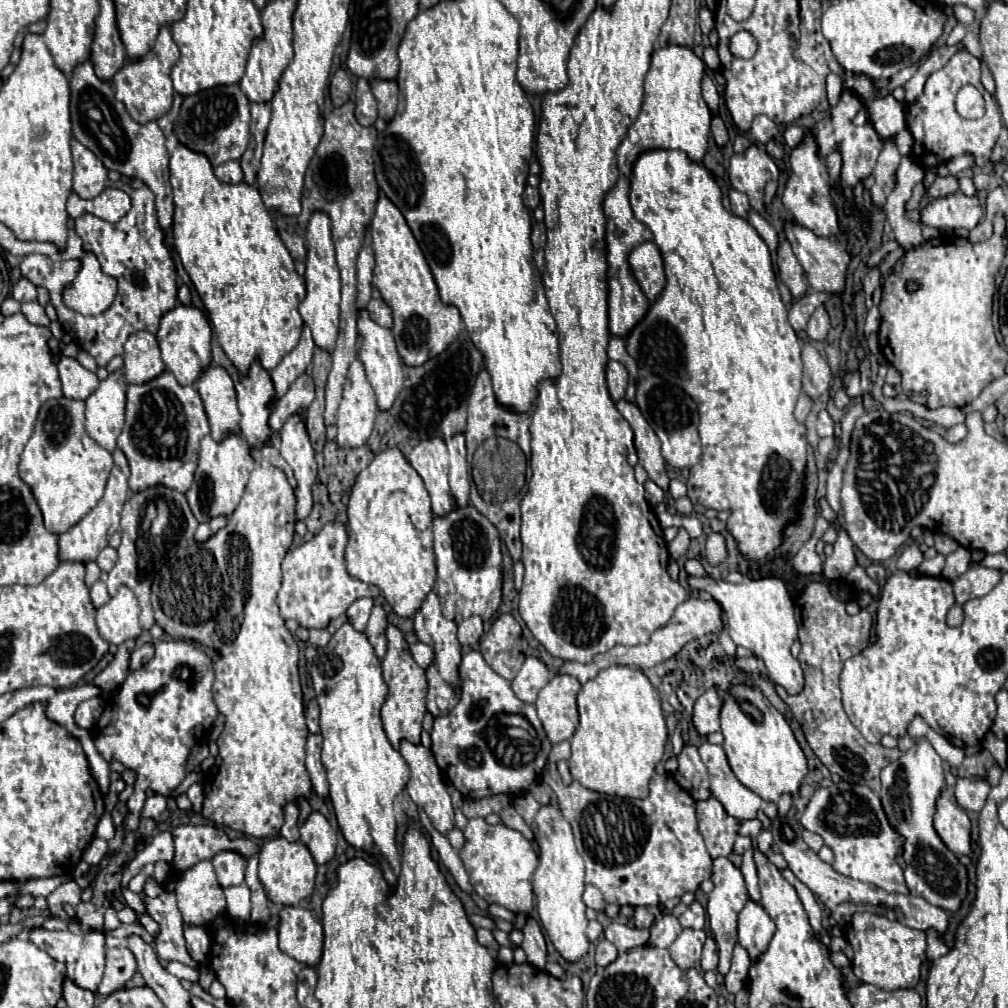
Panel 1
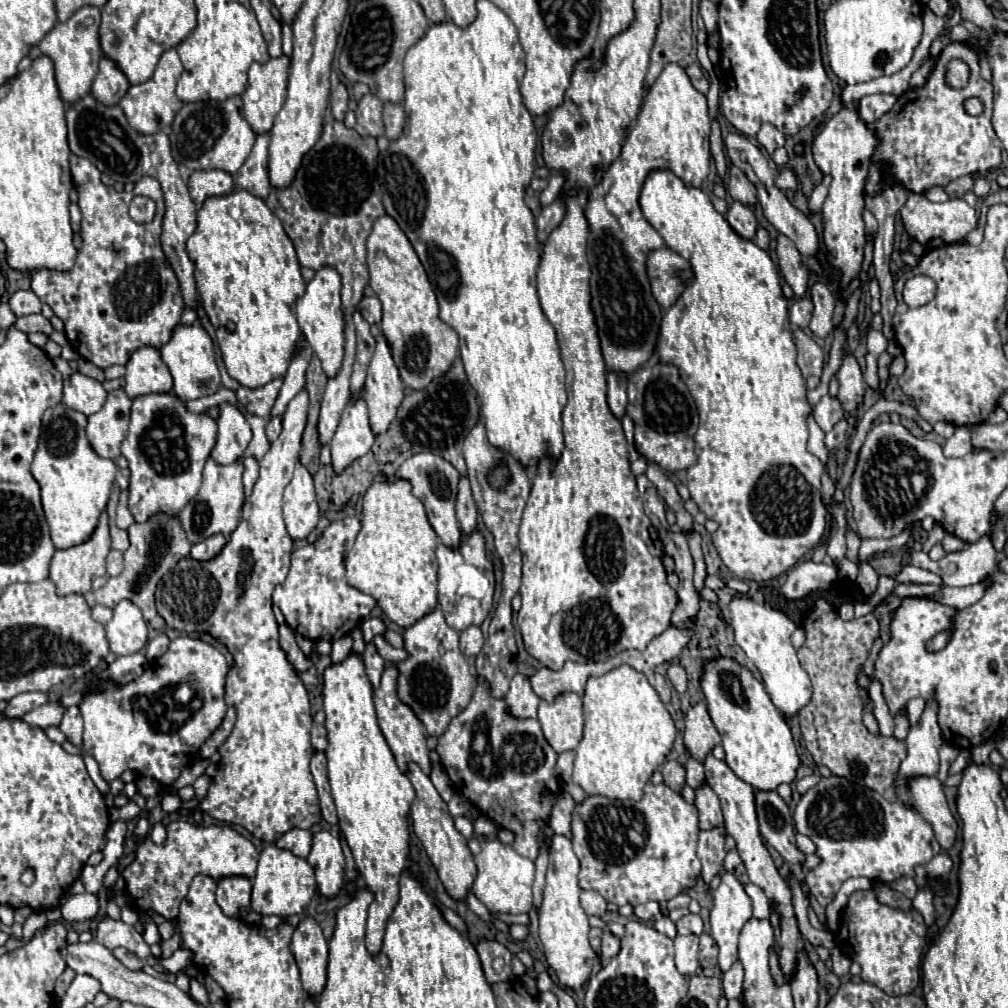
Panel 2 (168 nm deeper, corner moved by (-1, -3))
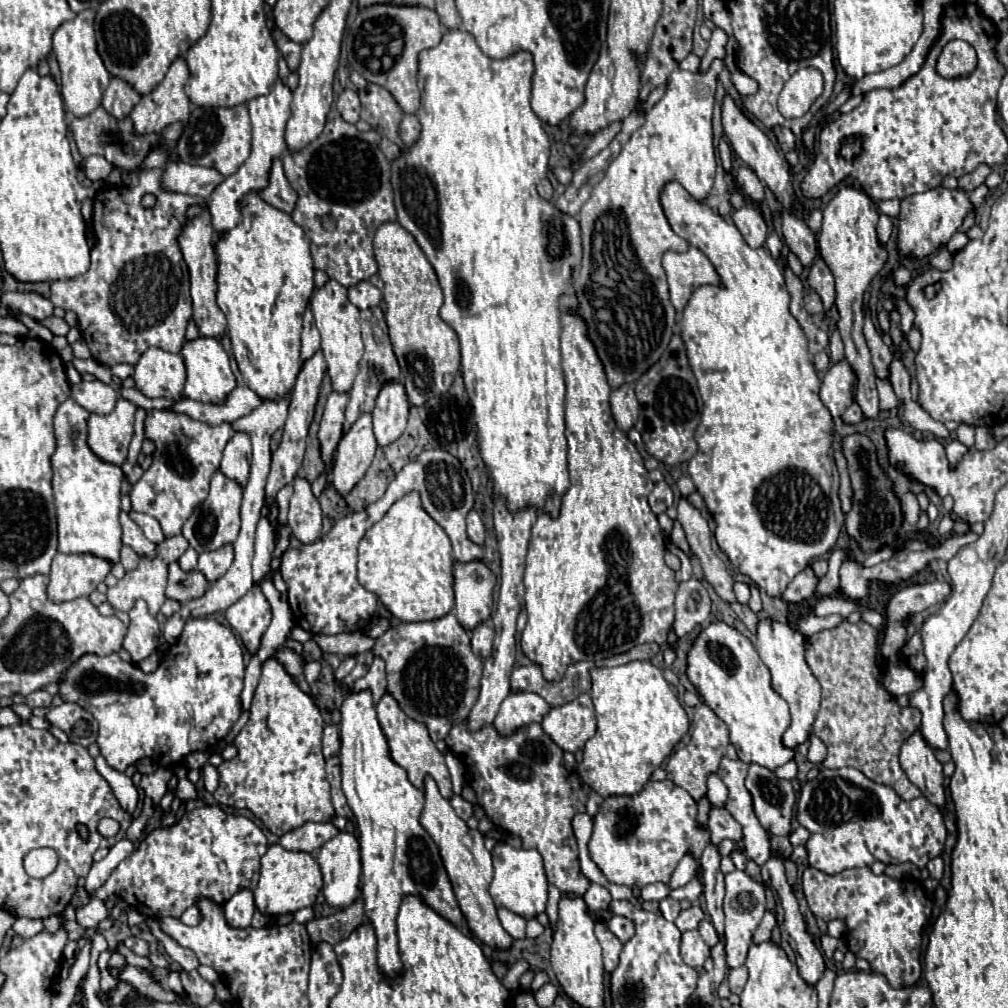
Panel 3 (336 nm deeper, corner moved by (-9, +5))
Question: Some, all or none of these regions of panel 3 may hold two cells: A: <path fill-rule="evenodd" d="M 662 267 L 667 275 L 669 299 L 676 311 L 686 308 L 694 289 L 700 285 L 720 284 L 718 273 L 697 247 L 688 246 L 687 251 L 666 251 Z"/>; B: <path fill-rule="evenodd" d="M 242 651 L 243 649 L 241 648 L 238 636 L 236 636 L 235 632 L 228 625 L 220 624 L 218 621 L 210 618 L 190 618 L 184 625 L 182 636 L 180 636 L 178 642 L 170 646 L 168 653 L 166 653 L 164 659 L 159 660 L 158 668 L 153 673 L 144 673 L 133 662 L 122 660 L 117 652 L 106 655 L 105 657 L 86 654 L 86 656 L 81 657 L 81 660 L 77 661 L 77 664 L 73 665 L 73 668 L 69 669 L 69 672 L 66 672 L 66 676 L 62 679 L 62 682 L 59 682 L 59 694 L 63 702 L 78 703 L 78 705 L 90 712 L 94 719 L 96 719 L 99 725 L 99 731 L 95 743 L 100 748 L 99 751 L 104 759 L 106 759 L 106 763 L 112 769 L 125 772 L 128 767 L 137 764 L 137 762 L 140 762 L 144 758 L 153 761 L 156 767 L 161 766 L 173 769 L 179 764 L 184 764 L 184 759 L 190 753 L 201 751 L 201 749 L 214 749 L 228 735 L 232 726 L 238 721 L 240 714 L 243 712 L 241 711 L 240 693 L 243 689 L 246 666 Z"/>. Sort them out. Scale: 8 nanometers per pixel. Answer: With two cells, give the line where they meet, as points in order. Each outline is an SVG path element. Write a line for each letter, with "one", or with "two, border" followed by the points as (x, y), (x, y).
A: one
B: one

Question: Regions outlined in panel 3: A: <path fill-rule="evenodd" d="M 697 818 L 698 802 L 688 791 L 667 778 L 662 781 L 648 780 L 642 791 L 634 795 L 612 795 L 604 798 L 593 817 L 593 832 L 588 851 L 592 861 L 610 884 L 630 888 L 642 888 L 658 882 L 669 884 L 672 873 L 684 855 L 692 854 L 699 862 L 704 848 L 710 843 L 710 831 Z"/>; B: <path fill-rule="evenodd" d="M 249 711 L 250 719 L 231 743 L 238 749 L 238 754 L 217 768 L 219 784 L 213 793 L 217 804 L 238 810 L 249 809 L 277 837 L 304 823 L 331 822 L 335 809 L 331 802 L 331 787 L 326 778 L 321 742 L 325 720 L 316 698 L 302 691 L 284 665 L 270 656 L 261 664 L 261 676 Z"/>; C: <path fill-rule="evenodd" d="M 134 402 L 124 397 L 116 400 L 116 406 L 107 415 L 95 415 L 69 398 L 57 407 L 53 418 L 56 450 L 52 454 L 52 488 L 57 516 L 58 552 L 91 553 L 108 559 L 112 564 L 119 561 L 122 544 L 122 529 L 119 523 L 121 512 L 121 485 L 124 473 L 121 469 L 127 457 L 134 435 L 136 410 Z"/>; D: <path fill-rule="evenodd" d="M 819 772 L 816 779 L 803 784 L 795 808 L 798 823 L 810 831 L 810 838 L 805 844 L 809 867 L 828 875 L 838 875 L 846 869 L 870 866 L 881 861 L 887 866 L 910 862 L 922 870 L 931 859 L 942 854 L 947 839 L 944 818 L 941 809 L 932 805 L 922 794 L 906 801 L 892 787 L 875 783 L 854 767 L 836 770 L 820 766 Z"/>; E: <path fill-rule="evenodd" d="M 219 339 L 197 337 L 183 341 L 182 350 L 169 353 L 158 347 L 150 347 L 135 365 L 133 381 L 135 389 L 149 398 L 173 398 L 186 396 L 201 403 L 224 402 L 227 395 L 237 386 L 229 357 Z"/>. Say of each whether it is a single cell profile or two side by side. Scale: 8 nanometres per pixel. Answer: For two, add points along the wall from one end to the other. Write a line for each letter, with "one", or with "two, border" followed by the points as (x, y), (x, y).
A: one
B: one
C: two, border (91, 414), (87, 419), (87, 444), (104, 460), (120, 466)
D: one
E: two, border (179, 353), (185, 369), (185, 380), (182, 386), (183, 395)

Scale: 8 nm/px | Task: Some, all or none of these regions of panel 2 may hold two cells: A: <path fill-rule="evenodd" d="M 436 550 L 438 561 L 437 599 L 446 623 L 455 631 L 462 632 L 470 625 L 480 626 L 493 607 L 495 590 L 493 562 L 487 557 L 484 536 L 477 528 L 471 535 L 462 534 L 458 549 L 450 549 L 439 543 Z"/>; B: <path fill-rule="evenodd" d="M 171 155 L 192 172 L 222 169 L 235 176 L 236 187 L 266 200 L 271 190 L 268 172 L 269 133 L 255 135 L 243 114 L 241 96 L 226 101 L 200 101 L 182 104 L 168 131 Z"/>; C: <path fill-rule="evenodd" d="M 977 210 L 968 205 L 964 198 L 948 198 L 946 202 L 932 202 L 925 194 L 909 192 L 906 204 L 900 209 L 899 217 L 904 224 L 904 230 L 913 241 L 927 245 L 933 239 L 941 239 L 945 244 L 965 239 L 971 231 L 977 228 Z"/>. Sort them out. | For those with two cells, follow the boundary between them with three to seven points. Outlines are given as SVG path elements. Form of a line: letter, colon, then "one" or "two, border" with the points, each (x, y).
A: one
B: two, border (257, 135), (244, 162), (235, 175)
C: one

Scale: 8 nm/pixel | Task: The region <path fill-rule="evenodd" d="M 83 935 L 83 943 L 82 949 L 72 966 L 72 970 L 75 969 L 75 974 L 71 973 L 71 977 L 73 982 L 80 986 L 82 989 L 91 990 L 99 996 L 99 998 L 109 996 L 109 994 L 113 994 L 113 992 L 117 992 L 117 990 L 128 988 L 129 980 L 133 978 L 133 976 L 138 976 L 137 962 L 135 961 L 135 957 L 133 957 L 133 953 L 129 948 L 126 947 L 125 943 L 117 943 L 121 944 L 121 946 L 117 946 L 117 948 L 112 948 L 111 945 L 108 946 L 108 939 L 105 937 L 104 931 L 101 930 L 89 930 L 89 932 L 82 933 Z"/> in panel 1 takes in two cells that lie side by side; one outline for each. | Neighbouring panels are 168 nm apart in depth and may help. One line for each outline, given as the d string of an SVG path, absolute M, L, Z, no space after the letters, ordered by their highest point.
M89 930L82 935L82 949L72 966L75 974L70 975L77 986L96 993L104 974L108 946L105 942L108 942L108 939L101 930Z
M117 943L121 946L112 948L107 946L104 974L96 994L99 998L109 996L117 990L128 988L129 980L138 976L137 962L133 953L126 947L125 943Z

